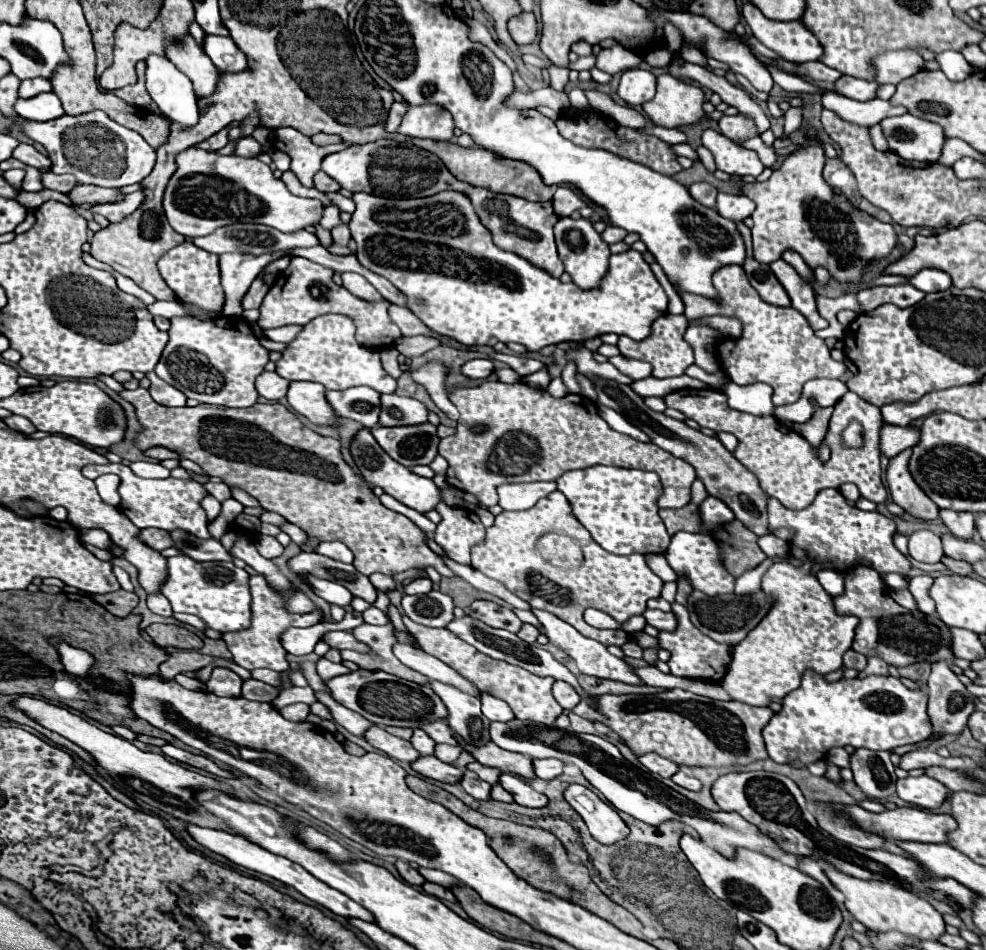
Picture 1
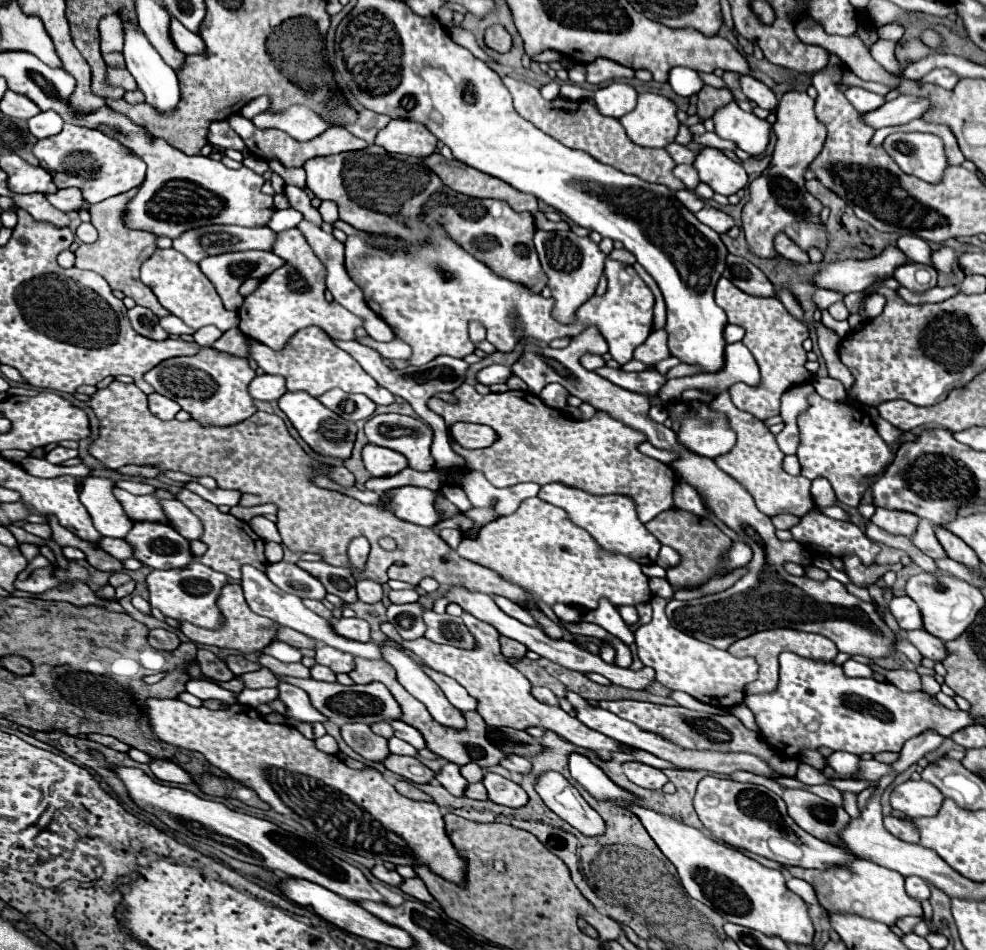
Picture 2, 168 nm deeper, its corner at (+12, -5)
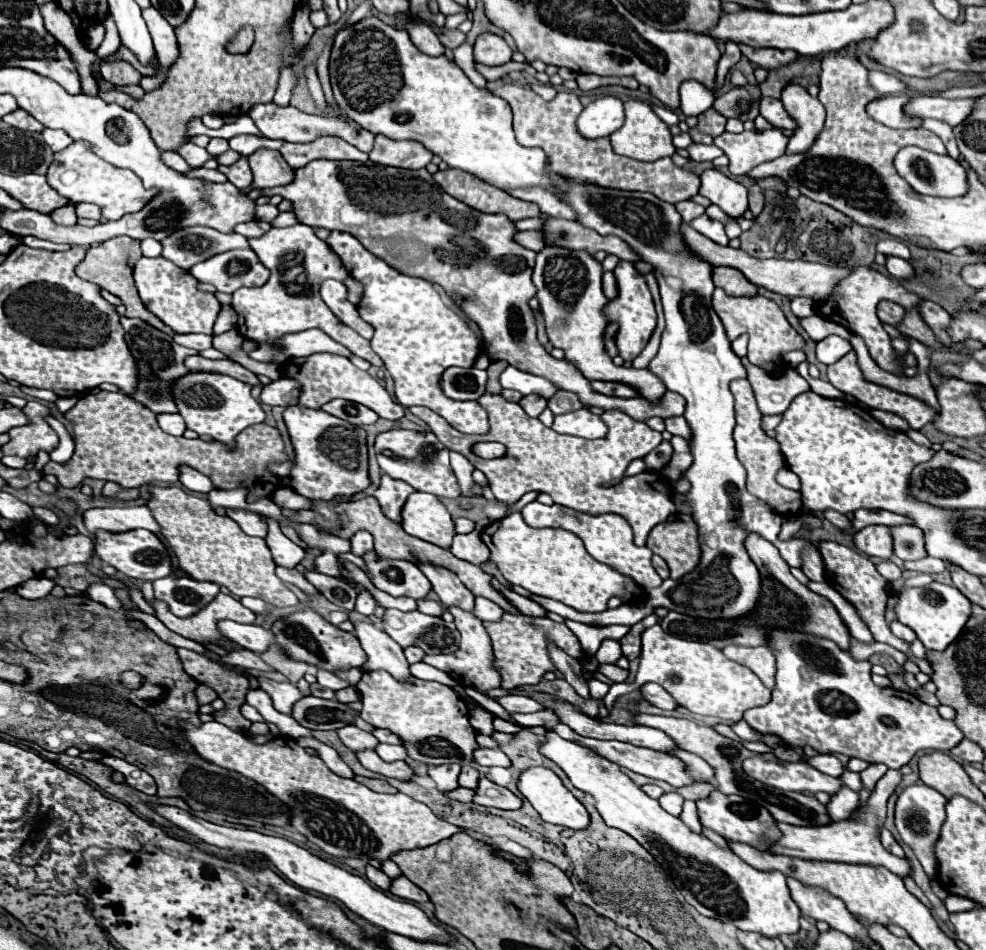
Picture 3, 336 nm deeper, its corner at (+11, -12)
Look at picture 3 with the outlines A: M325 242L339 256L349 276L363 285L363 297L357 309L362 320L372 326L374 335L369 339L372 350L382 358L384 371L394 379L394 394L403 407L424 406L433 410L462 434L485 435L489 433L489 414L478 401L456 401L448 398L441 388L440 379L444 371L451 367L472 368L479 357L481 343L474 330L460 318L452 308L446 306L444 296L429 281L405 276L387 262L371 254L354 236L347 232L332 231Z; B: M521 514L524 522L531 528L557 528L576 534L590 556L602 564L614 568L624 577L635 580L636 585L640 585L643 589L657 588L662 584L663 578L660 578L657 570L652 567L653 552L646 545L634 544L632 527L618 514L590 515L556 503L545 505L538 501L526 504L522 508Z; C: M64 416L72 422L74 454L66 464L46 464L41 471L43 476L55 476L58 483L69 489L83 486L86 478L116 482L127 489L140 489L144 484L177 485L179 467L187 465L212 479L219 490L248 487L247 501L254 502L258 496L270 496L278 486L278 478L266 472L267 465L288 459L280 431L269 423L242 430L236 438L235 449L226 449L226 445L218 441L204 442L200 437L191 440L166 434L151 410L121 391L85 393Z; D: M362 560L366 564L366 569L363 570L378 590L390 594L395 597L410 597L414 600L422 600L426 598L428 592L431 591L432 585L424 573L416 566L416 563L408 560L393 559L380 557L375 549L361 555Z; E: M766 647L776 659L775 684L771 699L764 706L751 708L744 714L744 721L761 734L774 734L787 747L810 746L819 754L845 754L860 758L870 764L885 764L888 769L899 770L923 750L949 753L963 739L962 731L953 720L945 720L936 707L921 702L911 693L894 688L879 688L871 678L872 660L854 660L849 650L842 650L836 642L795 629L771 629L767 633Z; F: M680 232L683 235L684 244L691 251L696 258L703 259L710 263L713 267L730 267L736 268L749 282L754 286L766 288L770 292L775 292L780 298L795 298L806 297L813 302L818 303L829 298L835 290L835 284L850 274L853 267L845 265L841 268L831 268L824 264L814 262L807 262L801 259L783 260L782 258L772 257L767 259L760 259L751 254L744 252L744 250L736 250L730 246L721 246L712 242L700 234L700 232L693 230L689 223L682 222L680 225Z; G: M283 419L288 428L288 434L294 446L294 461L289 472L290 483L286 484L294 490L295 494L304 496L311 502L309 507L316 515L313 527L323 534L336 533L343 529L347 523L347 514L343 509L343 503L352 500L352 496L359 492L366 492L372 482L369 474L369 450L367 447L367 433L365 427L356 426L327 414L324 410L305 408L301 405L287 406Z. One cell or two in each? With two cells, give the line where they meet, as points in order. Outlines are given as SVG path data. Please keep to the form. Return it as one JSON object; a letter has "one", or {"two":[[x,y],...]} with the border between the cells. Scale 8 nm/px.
{"A":"one","B":"one","C":"one","D":"one","E":"one","F":"one","G":"one"}

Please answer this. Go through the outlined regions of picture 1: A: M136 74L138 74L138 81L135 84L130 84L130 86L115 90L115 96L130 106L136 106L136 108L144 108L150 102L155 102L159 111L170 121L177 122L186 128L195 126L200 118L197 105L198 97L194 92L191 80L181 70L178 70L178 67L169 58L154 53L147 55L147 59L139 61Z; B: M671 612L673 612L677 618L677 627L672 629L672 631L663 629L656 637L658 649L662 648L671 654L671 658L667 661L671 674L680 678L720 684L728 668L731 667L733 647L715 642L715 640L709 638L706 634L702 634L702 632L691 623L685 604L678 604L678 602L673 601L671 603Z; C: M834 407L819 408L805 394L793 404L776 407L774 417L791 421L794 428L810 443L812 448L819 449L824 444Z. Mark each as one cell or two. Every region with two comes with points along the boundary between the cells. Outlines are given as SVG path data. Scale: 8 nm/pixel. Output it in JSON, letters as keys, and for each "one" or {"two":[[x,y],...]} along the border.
{"A":{"two":[[144,61],[143,80],[145,82],[145,89],[152,101]]},"B":"one","C":{"two":[[818,407],[809,420],[795,425]]}}

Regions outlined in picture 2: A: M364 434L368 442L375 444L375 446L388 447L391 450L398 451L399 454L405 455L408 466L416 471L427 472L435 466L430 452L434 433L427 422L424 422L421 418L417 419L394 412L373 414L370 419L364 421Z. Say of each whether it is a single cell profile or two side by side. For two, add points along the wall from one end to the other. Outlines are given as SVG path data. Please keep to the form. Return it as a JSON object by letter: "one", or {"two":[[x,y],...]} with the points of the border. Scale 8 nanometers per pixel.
{"A":"one"}

